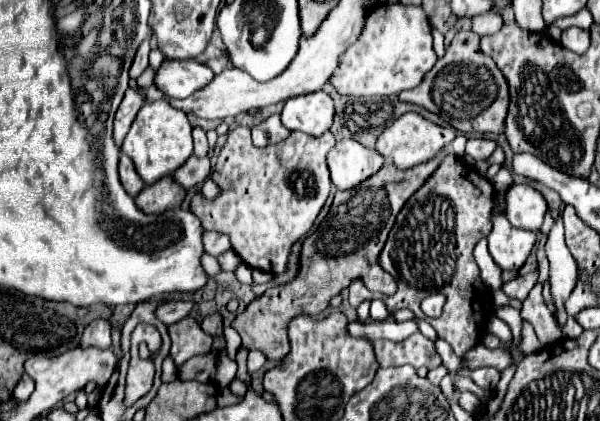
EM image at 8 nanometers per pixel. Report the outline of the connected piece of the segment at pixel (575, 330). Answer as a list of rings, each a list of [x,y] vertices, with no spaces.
[[[569,316],[566,324],[562,327],[564,338],[576,338],[583,332],[583,328],[577,323],[574,317]]]

